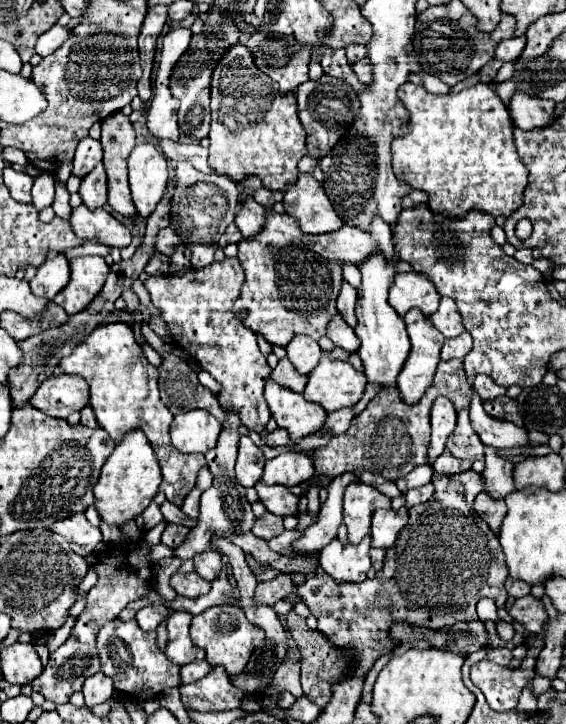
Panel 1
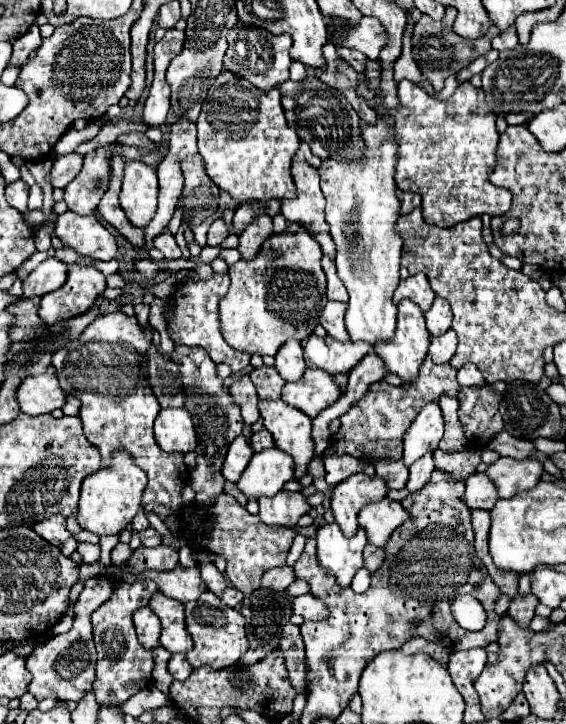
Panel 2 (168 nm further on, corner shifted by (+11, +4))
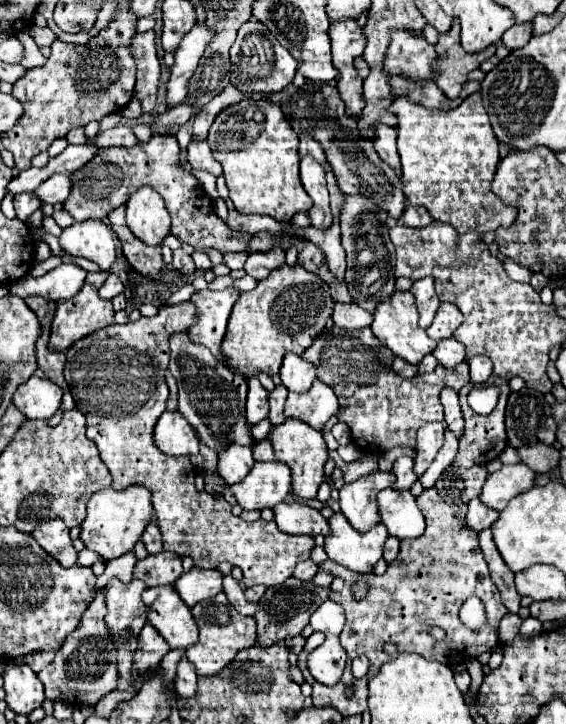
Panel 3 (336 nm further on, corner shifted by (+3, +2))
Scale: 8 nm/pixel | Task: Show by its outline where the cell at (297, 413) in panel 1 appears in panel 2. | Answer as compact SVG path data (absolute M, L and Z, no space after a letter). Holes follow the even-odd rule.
M259 401L259 411L265 421L265 429L273 435L275 447L289 453L295 463L295 479L307 473L307 465L315 455L311 439L311 419L279 401Z

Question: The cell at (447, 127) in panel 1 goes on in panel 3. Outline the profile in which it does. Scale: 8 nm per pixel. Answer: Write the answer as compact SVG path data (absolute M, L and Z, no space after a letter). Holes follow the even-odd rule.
M471 93L459 107L451 111L427 109L413 103L407 95L395 97L389 111L397 115L397 147L403 165L403 193L411 205L427 207L435 221L449 223L457 233L475 229L477 233L509 227L517 209L503 205L491 193L491 181L499 165L499 147L481 93Z

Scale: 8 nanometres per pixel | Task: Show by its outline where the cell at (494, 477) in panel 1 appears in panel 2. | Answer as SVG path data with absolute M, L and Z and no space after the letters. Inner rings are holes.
M475 473L473 477L469 477L469 481L465 481L465 493L461 499L469 509L491 511L499 497L489 477L485 477L483 473Z

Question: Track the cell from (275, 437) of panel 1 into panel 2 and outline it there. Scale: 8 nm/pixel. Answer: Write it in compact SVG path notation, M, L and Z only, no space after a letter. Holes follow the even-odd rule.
M261 429L257 433L251 435L251 449L253 451L263 451L263 449L269 449L273 447L273 439L271 439L271 433L267 429Z

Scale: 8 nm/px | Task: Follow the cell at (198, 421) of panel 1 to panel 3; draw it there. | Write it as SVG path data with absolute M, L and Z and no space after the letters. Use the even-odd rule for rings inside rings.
M165 411L153 433L155 445L167 455L197 455L199 437L179 411Z

